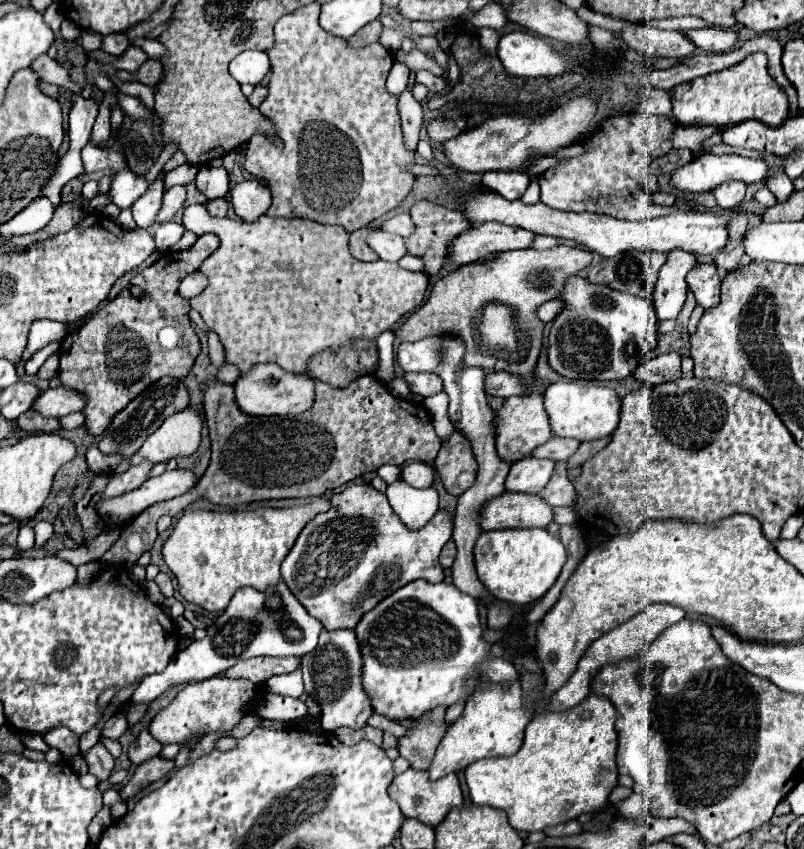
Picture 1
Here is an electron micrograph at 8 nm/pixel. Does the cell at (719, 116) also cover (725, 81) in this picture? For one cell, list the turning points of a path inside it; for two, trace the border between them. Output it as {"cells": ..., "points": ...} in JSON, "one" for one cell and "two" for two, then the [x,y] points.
{"cells":"one","points":[[724,99]]}

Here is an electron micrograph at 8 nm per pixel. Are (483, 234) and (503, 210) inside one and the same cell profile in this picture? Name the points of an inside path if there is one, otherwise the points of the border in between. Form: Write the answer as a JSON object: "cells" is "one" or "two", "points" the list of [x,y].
{"cells":"two","points":[[473,226],[477,227],[485,222],[497,221],[506,223],[506,225],[513,225],[514,227],[526,228],[528,231],[536,232],[537,235]]}

